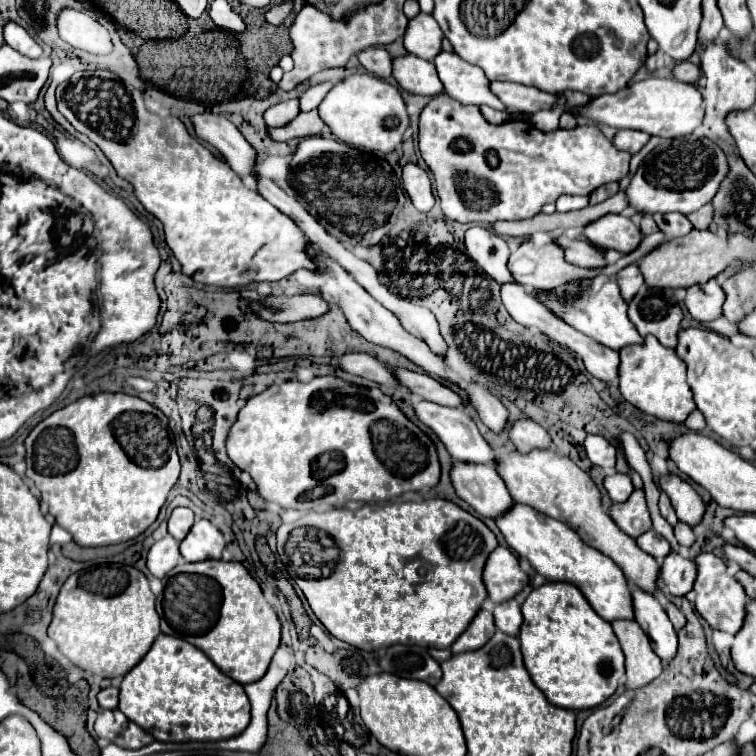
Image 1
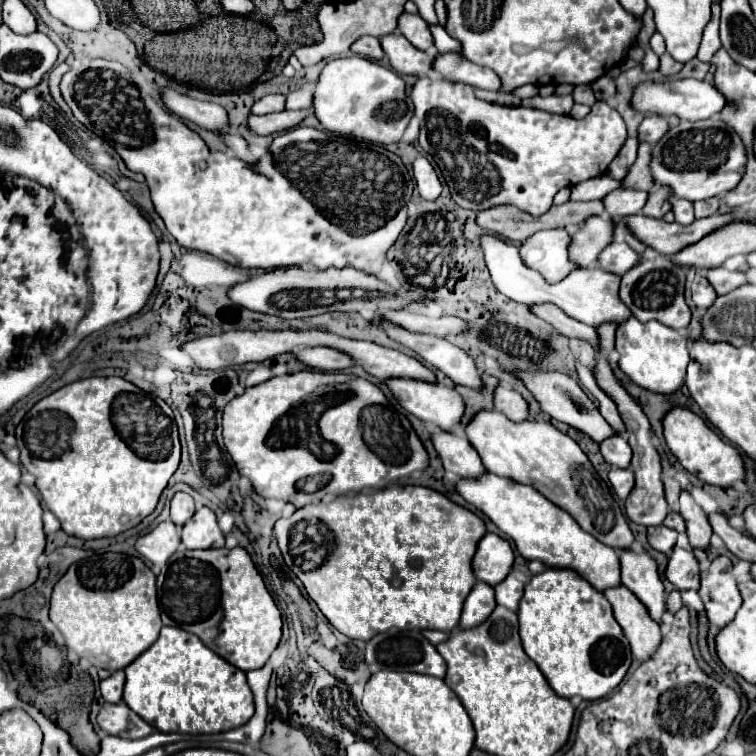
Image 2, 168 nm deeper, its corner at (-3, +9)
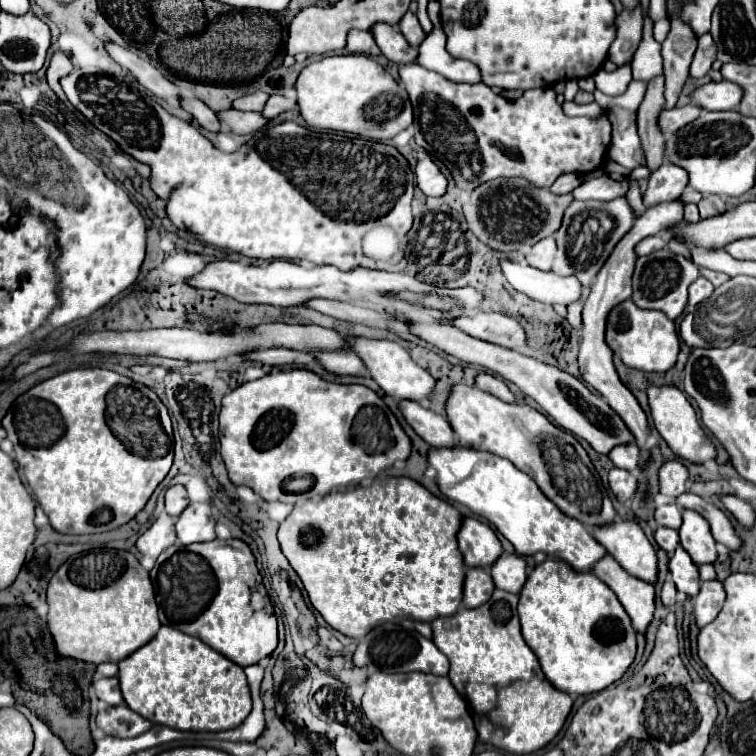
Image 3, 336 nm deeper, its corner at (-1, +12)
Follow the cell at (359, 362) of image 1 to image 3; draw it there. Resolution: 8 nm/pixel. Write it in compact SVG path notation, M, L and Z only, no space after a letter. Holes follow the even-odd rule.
M265 348L265 350L251 350L241 356L243 360L249 362L261 362L267 366L279 366L279 364L295 364L295 366L305 366L315 362L315 358L309 352L299 352L299 350L289 350L289 348Z

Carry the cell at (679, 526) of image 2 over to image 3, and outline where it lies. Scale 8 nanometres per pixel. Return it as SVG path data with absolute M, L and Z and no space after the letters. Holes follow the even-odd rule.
M667 504L667 506L659 506L655 510L655 520L659 526L665 528L679 528L681 526L681 510L675 504Z

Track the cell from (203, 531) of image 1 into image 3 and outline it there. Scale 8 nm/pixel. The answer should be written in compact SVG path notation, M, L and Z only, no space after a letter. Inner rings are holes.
M207 502L189 504L177 518L177 538L181 544L193 542L209 542L215 540L215 520L211 514L211 506Z

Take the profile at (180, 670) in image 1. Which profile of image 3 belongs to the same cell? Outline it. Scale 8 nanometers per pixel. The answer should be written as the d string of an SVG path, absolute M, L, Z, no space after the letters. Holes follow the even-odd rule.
M161 626L157 636L117 662L119 686L125 704L151 720L175 730L231 730L251 712L251 694L245 672L199 638L183 634L171 626Z

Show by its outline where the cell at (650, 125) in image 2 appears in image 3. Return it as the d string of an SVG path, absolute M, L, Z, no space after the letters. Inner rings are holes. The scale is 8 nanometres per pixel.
M689 104L683 108L673 108L673 110L663 110L659 116L659 128L663 130L663 134L677 132L679 128L687 126L691 120L697 120L701 112L703 110L695 104Z

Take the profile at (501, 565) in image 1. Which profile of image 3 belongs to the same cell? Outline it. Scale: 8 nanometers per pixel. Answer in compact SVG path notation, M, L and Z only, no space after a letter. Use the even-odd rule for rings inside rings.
M463 516L461 530L457 532L457 542L467 566L487 568L501 554L501 542L497 540L495 532L477 518Z

